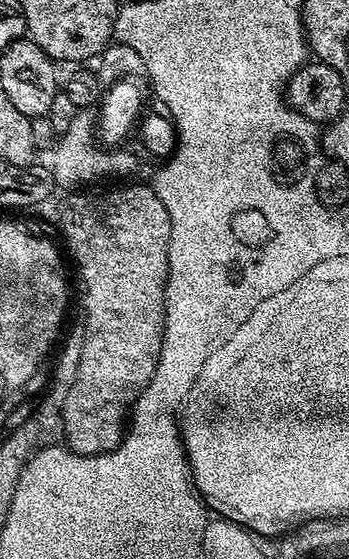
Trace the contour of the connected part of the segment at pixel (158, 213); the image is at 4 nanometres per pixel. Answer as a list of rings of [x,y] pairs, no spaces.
[[[129,183],[120,184],[123,185],[120,189],[107,189],[104,193],[72,192],[59,217],[67,249],[75,256],[75,265],[84,285],[81,367],[77,367],[77,379],[73,379],[69,395],[63,401],[61,437],[66,448],[82,457],[111,453],[123,441],[125,422],[134,403],[153,379],[153,371],[157,371],[163,346],[163,328],[167,322],[167,248],[171,238],[169,211],[165,211],[165,203],[161,203],[150,184],[125,184]]]

